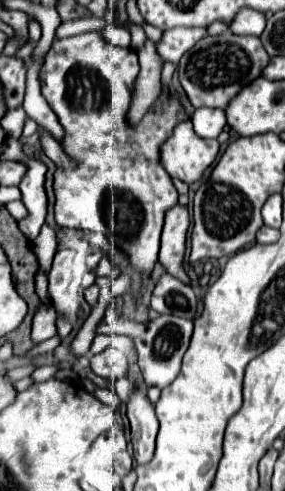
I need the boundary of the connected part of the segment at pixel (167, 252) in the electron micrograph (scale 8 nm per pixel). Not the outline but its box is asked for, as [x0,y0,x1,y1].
[160,203,190,283]

